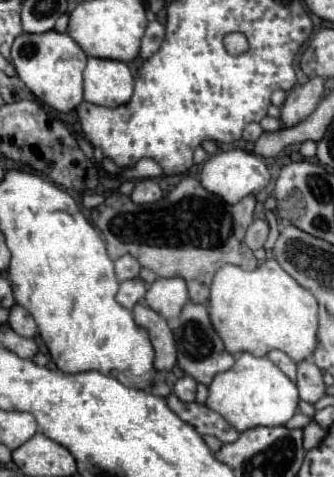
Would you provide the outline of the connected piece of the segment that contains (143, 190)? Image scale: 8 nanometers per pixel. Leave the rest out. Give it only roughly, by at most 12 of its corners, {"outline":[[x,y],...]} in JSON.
{"outline":[[140,180],[132,202],[152,204],[162,198],[156,180]]}

